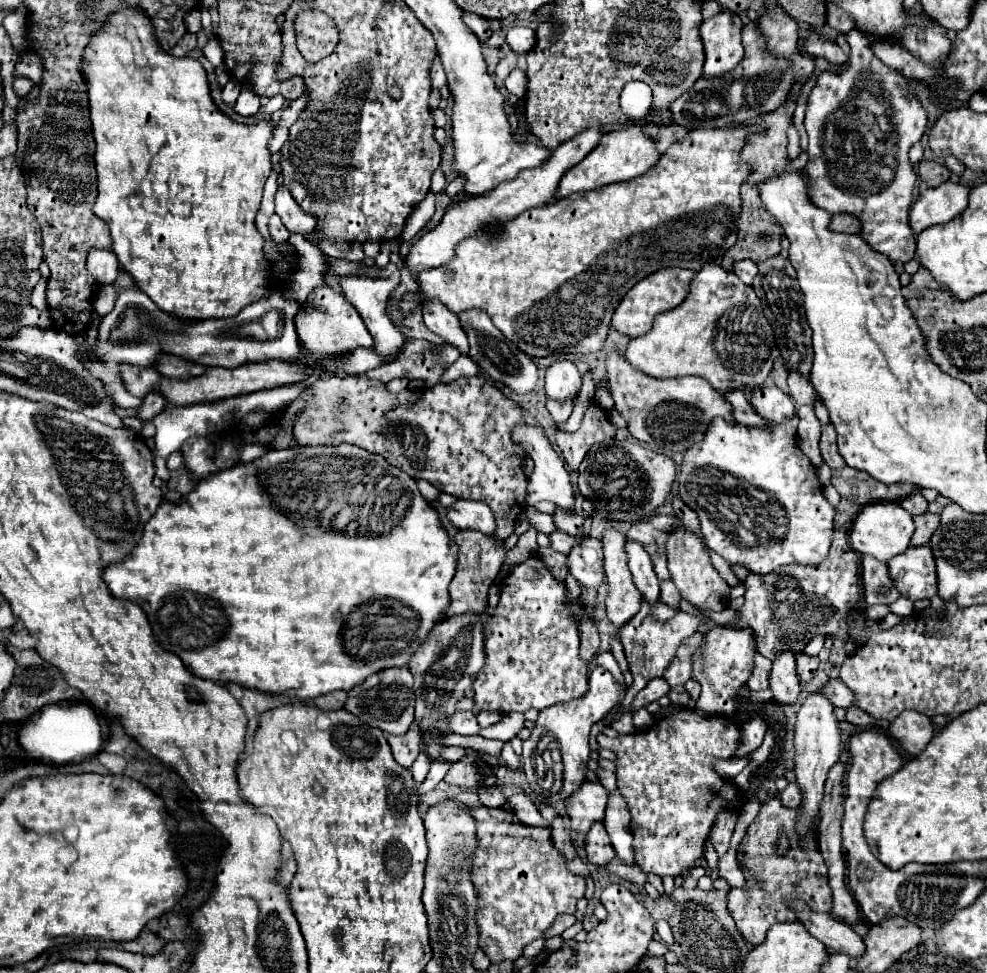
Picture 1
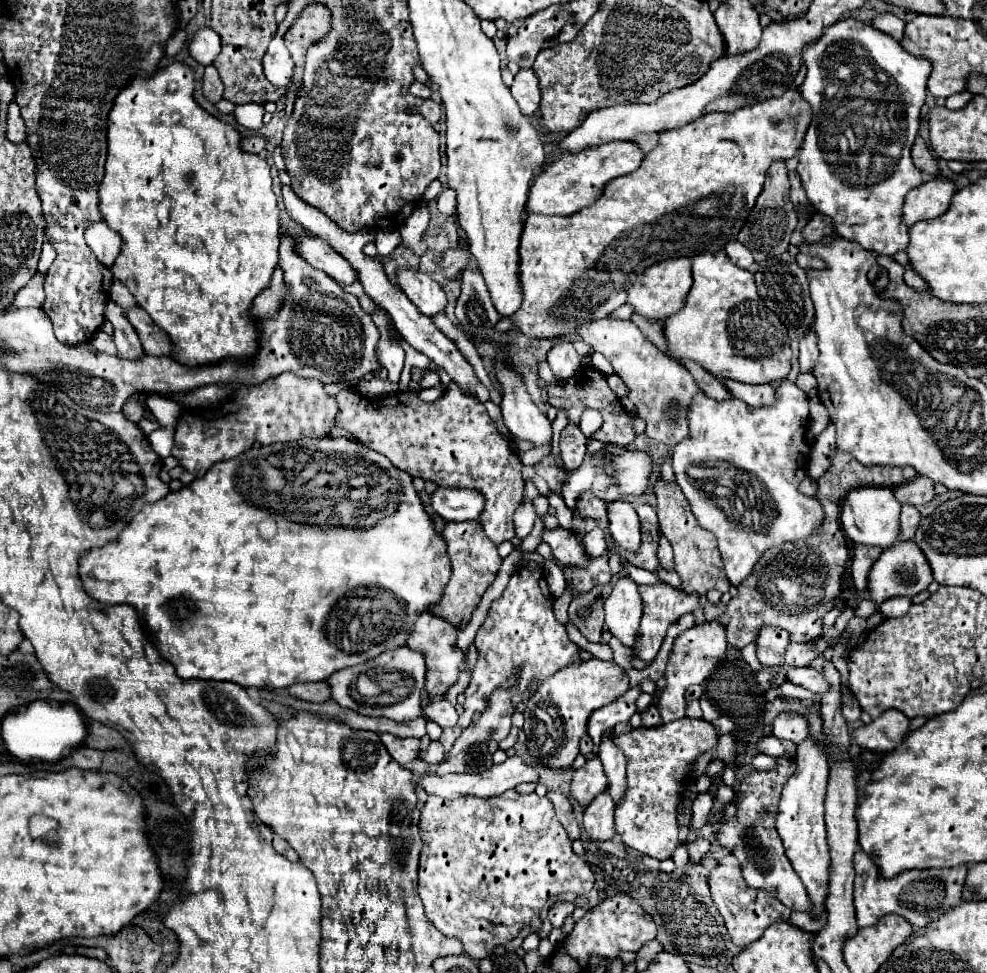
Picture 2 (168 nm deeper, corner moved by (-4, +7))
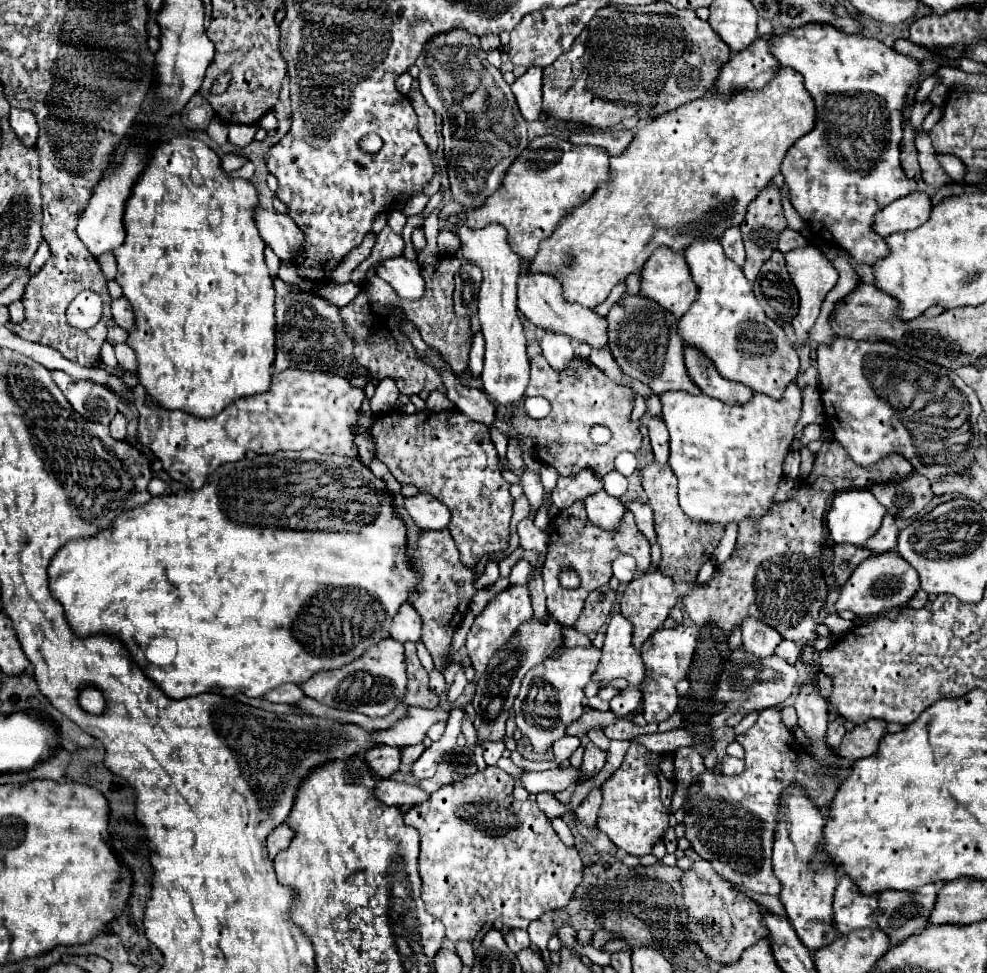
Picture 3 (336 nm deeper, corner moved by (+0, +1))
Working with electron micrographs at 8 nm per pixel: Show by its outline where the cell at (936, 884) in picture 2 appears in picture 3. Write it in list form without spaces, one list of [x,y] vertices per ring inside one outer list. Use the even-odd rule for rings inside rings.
[[[843,875],[839,885],[837,885],[835,901],[833,901],[837,929],[843,935],[847,935],[851,931],[857,931],[857,929],[865,929],[865,927],[883,929],[889,935],[889,939],[893,941],[893,945],[897,945],[899,941],[905,941],[913,933],[917,933],[919,929],[927,927],[929,915],[931,915],[931,911],[935,907],[937,893],[939,893],[941,885],[943,883],[925,885],[925,887],[921,887],[921,893],[915,893],[915,891],[885,891],[885,893],[865,895],[865,893],[861,893],[857,889],[857,885],[853,885],[851,877]],[[871,903],[875,903],[875,907],[871,907]]]

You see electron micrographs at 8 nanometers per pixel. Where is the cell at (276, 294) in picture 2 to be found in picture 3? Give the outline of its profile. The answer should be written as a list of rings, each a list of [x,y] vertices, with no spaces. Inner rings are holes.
[[[265,249],[265,261],[267,261],[267,269],[269,269],[269,273],[271,273],[271,277],[275,279],[277,277],[277,273],[279,273],[279,269],[281,269],[281,261],[277,259],[277,255],[273,253],[273,249]]]

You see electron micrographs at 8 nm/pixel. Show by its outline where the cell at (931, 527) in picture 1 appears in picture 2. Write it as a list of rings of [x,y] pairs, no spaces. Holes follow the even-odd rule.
[[[901,505],[901,515],[899,515],[899,539],[901,541],[911,541],[913,531],[917,531],[917,525],[921,523],[921,515],[913,505]]]

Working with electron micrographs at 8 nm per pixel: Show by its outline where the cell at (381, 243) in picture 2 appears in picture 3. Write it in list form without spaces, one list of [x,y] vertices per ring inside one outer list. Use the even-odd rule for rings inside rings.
[[[385,227],[385,229],[377,235],[377,241],[375,241],[375,245],[373,245],[373,249],[371,249],[371,255],[369,255],[369,257],[367,257],[355,271],[353,271],[351,281],[357,283],[357,285],[365,283],[365,279],[367,279],[367,271],[369,271],[371,267],[379,265],[379,263],[385,261],[385,259],[403,255],[403,249],[405,249],[403,237],[397,235],[397,233],[393,233],[389,227]]]

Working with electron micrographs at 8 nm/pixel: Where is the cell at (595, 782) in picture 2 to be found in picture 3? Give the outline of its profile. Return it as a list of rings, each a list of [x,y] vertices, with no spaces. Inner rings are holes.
[[[589,743],[589,745],[585,747],[585,757],[583,757],[583,765],[581,765],[581,777],[579,777],[577,783],[595,777],[595,775],[603,769],[605,757],[607,757],[605,751],[601,751],[601,749],[595,747],[593,743]]]

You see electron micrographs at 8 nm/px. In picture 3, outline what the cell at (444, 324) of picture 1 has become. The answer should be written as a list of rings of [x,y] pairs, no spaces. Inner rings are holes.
[[[403,255],[385,259],[377,265],[377,275],[387,281],[401,299],[419,301],[425,295],[425,279],[417,261],[409,261]]]

